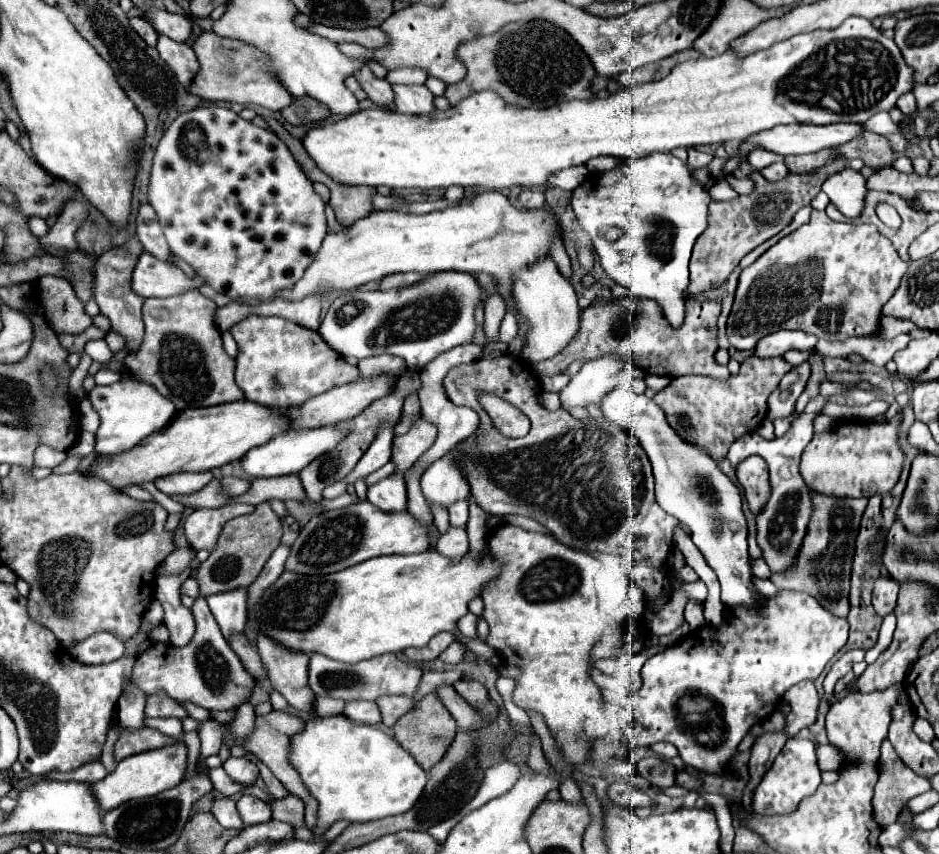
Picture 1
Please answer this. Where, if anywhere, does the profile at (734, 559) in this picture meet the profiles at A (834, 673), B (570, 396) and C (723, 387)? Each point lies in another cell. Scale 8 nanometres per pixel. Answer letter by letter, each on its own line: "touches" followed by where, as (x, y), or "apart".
A: apart
B: touches (605, 396)
C: touches (680, 433)

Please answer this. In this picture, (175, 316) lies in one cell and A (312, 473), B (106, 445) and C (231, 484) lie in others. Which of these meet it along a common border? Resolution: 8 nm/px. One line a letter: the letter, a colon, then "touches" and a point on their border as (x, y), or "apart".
A: apart
B: touches (158, 392)
C: apart

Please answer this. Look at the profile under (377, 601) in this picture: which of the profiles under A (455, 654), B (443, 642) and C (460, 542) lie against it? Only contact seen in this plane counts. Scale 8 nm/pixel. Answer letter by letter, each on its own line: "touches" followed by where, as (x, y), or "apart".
A: touches (461, 643)
B: touches (430, 639)
C: touches (448, 557)

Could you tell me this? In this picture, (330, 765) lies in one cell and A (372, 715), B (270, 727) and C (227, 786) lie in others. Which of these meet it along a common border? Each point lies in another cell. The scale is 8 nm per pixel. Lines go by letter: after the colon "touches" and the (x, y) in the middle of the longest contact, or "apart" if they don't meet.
A: touches (358, 723)
B: touches (300, 775)
C: apart

